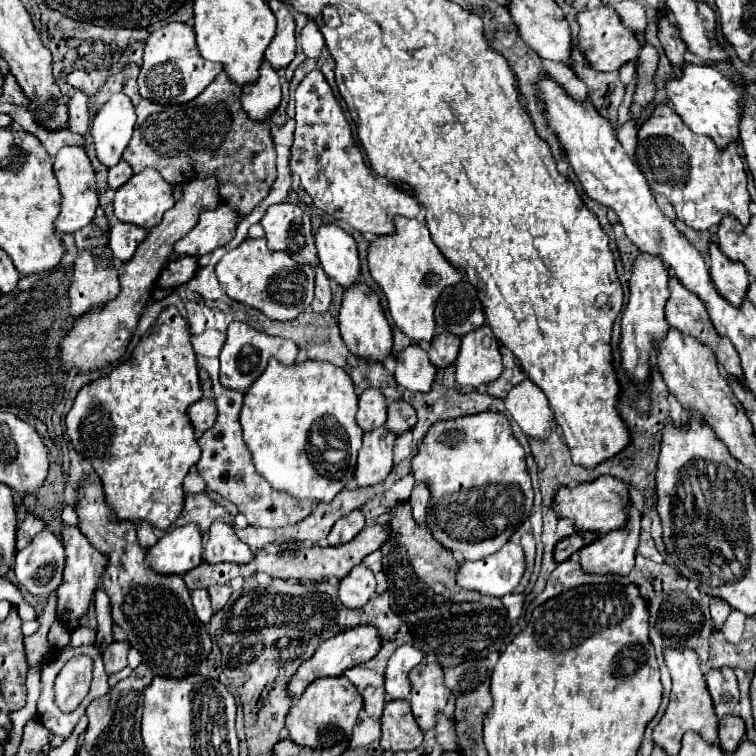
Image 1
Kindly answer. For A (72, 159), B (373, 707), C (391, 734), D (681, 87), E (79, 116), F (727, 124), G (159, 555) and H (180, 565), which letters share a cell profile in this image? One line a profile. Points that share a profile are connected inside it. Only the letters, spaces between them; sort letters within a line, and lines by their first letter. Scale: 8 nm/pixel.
A
B
C
D F
E
G H

